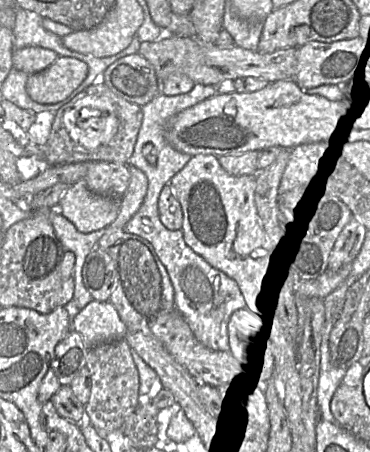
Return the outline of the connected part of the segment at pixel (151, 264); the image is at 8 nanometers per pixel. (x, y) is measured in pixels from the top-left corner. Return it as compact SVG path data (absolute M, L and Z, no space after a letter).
M129 166L130 182L128 188L121 198L120 209L117 218L107 228L98 241L98 246L106 251L113 262L116 273L116 287L111 293L109 302L115 307L120 319L126 325L128 331L150 334L159 340L170 356L182 366L190 376L199 384L230 385L238 395L237 408L247 413L251 419L269 419L269 391L266 385L253 375L235 365L222 351L213 351L202 345L193 335L187 322L177 310L174 303L174 287L168 272L158 258L152 244L146 239L127 233L124 229L126 223L139 210L145 198L148 181L146 175L138 168Z

